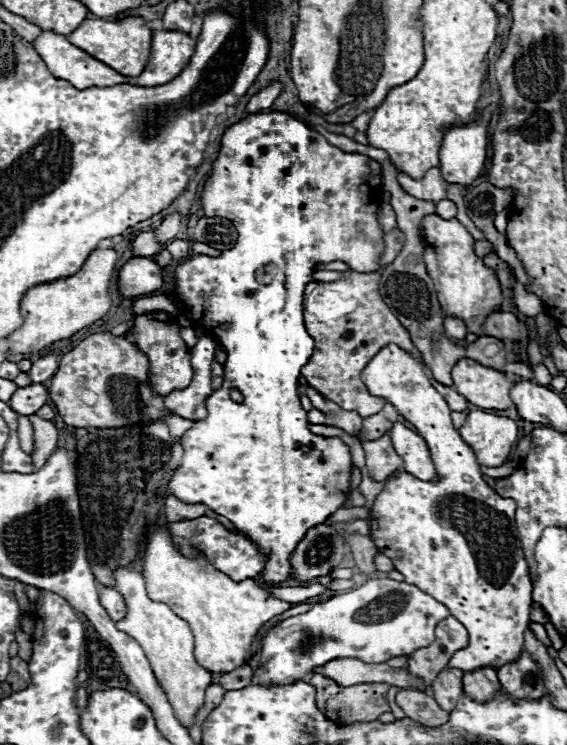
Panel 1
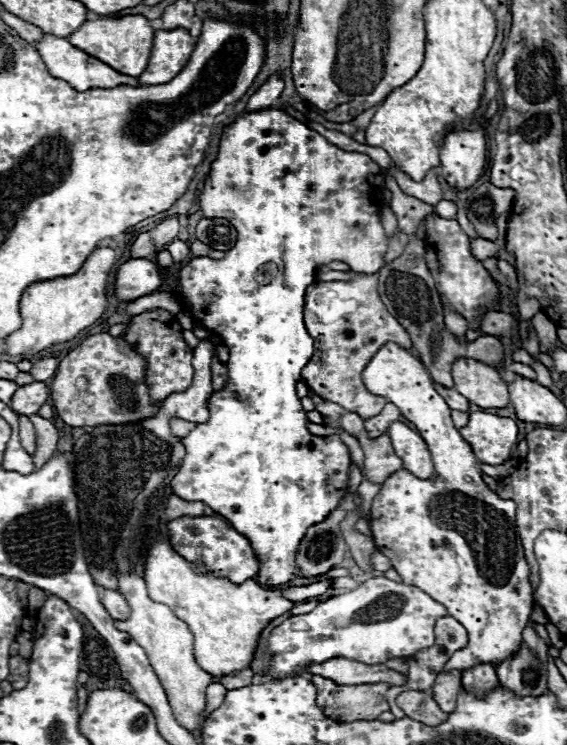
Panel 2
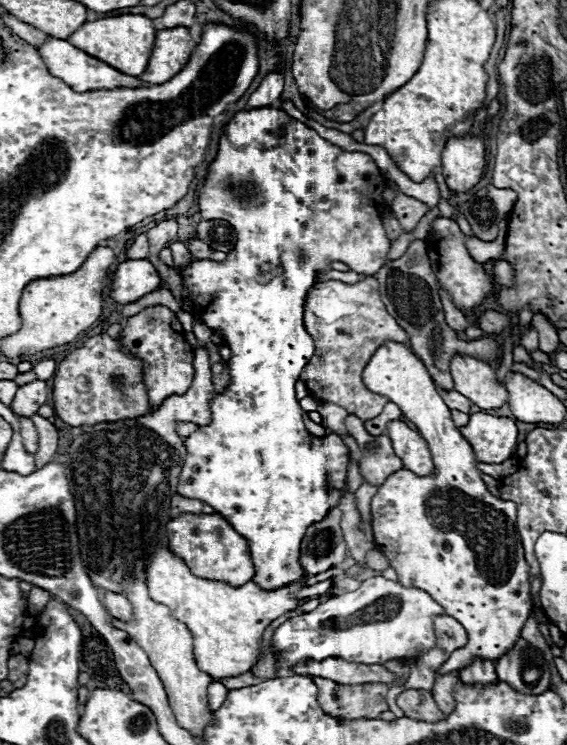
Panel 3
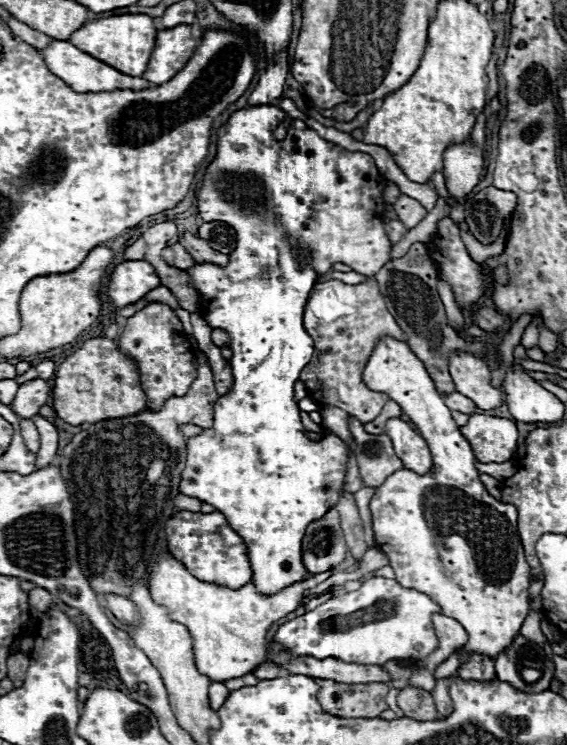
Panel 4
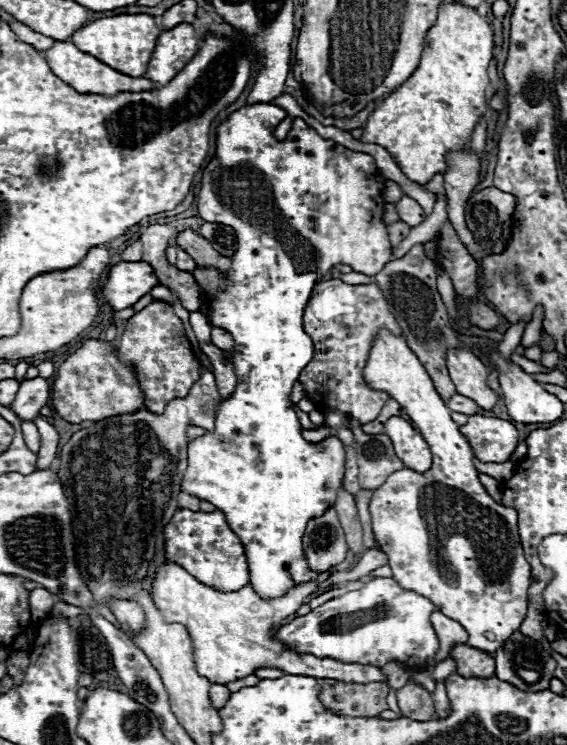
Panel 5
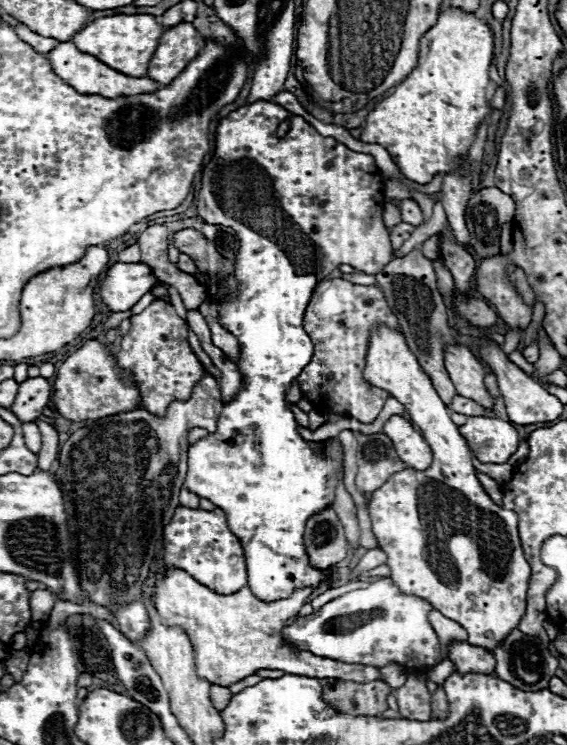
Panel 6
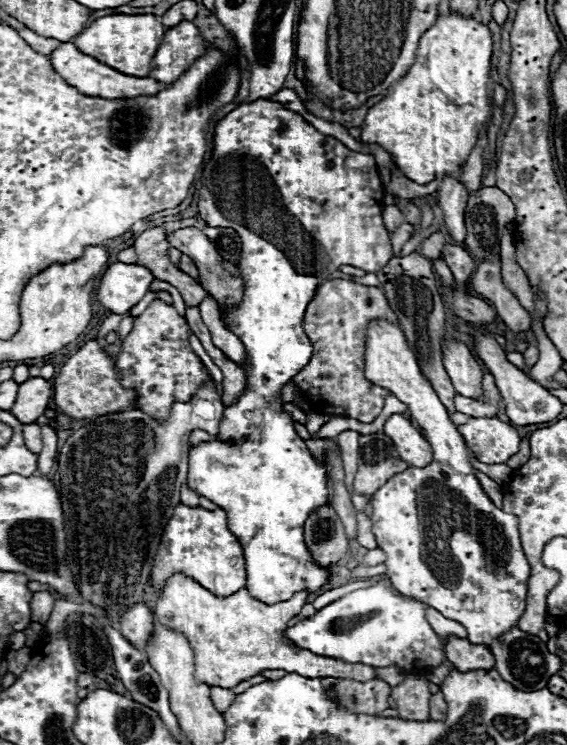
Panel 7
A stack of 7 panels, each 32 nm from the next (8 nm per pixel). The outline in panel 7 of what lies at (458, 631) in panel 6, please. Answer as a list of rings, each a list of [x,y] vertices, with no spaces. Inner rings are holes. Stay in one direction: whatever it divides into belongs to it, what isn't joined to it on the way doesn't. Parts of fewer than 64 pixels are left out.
[[[432,606],[426,608],[426,620],[430,622],[430,626],[436,630],[436,634],[444,640],[444,636],[460,636],[460,638],[466,638],[466,628],[456,622],[456,620],[450,620],[450,618],[444,618],[440,612],[436,612]]]

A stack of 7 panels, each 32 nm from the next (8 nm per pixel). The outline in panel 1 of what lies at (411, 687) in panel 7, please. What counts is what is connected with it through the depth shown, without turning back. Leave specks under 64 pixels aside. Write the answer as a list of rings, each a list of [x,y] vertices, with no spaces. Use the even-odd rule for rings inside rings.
[[[400,690],[396,694],[396,704],[406,712],[408,718],[424,726],[440,726],[448,722],[448,712],[444,712],[432,696],[420,690]]]

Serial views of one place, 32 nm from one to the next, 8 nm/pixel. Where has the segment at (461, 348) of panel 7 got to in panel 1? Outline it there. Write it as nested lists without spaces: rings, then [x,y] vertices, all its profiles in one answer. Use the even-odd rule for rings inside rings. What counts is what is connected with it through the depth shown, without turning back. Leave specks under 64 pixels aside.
[[[460,358],[452,368],[452,378],[454,388],[470,404],[484,410],[512,408],[512,400],[508,396],[512,380],[508,380],[506,374],[494,368],[486,368],[476,360]]]

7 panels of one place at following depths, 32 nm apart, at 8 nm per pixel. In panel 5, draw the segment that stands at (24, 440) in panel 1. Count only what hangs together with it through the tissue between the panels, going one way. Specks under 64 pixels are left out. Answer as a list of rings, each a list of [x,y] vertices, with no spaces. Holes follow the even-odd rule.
[[[22,422],[22,434],[24,434],[26,446],[28,446],[32,452],[38,452],[38,450],[40,450],[40,434],[38,434],[36,424],[34,424],[34,422]]]

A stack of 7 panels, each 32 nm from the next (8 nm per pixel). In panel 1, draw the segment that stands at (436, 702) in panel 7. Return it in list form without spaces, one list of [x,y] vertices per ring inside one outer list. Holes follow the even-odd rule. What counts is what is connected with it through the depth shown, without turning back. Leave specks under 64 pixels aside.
[[[444,668],[432,684],[434,700],[440,704],[442,710],[452,712],[460,694],[462,694],[462,676],[464,672],[458,668]]]

